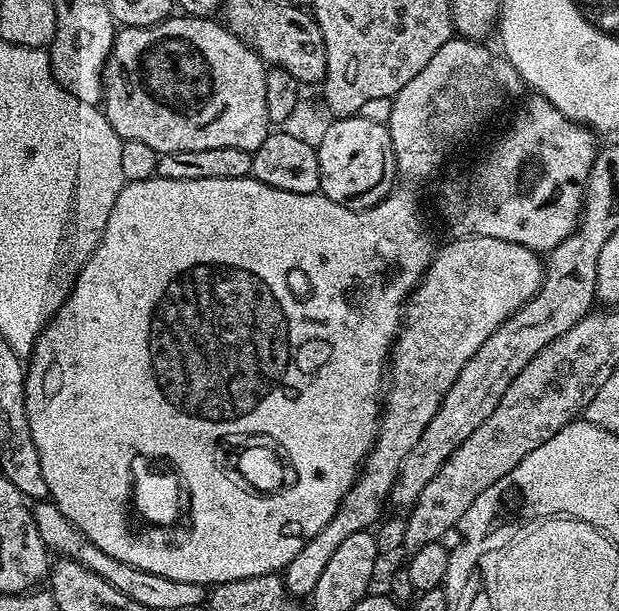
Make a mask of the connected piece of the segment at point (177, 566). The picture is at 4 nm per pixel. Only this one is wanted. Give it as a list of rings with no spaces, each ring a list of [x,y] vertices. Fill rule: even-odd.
[[[453,38],[449,42],[445,42],[445,46],[441,46],[441,50],[437,50],[437,54],[433,54],[433,58],[429,58],[429,63],[421,69],[421,74],[417,74],[417,78],[412,78],[406,86],[401,86],[395,93],[391,100],[391,113],[386,125],[387,132],[391,136],[391,145],[395,151],[395,171],[402,183],[392,188],[391,193],[381,203],[374,204],[371,208],[346,208],[322,194],[289,194],[285,190],[265,186],[260,180],[245,176],[241,178],[161,178],[154,175],[141,182],[124,183],[123,188],[117,194],[117,202],[109,214],[109,222],[105,222],[101,242],[93,250],[89,262],[85,262],[83,269],[79,271],[79,277],[75,280],[75,285],[71,287],[67,300],[57,309],[50,322],[43,327],[39,337],[36,338],[34,349],[25,364],[23,382],[27,425],[33,434],[37,454],[41,458],[41,474],[45,474],[50,499],[61,510],[61,514],[65,514],[65,518],[69,518],[69,522],[73,522],[73,526],[78,532],[85,534],[85,538],[89,538],[89,542],[93,542],[93,546],[97,546],[97,550],[105,550],[105,554],[109,554],[109,558],[117,558],[117,562],[125,562],[137,570],[145,570],[149,574],[161,574],[161,578],[177,578],[177,582],[197,582],[204,586],[214,586],[241,578],[264,576],[270,572],[278,573],[287,567],[293,554],[297,554],[297,550],[301,550],[304,540],[313,539],[327,525],[329,518],[333,518],[333,514],[337,514],[345,494],[351,489],[351,483],[358,476],[363,461],[367,459],[367,454],[375,442],[375,435],[379,433],[381,393],[385,388],[385,369],[388,367],[391,349],[399,334],[403,306],[407,302],[407,297],[414,292],[416,284],[423,279],[423,273],[430,266],[433,255],[431,236],[427,233],[427,224],[423,221],[422,214],[419,213],[419,196],[407,184],[419,184],[422,180],[429,179],[442,166],[443,159],[454,150],[455,143],[466,138],[470,128],[477,127],[482,120],[487,120],[494,112],[501,111],[506,106],[507,99],[517,95],[519,88],[521,89],[521,81],[515,67],[507,61],[506,56],[498,51],[490,52],[486,48],[487,46],[486,43],[478,40],[462,38]],[[223,432],[271,432],[271,436],[275,436],[275,440],[283,440],[283,444],[287,444],[287,452],[291,452],[291,460],[295,460],[295,468],[299,468],[299,488],[291,488],[291,492],[283,492],[283,496],[274,496],[271,500],[259,500],[259,496],[250,496],[248,492],[242,492],[241,486],[237,486],[237,482],[233,482],[227,476],[219,473],[219,468],[215,468],[215,463],[211,461],[209,455],[211,440],[215,440],[215,436],[223,436]],[[135,456],[155,457],[152,460],[135,460]],[[150,536],[164,536],[167,540],[184,540],[176,548],[171,544],[135,544],[135,540],[147,540]]]

